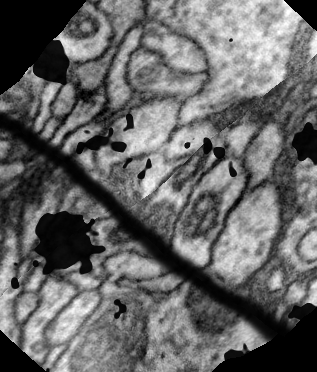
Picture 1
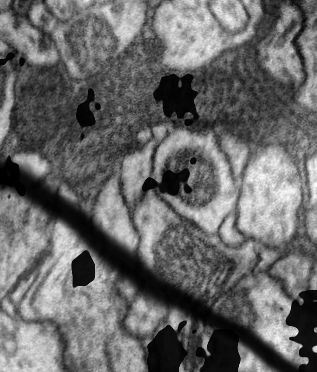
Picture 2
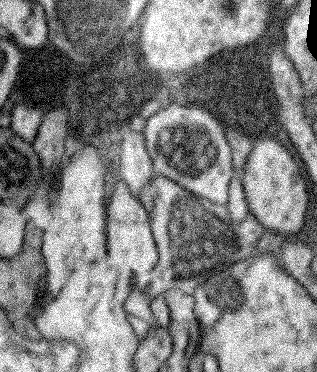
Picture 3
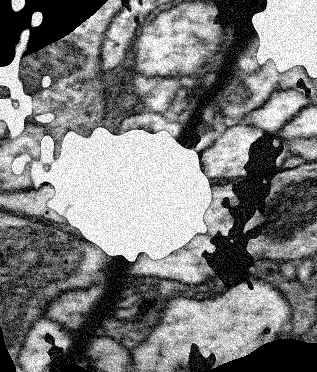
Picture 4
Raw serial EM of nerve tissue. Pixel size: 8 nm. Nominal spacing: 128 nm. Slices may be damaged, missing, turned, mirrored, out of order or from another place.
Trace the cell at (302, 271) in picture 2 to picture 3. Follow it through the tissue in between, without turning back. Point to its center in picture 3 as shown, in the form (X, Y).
(297, 258)

